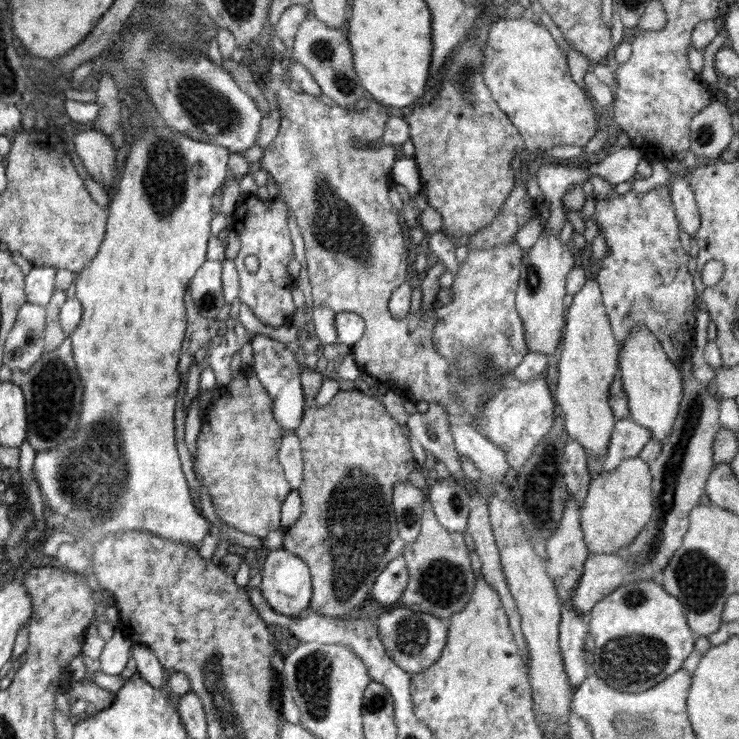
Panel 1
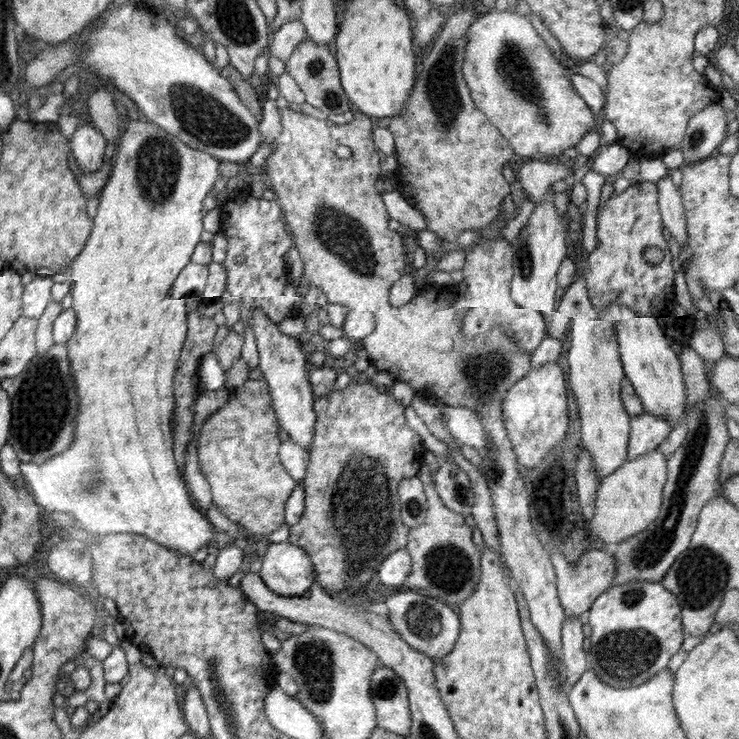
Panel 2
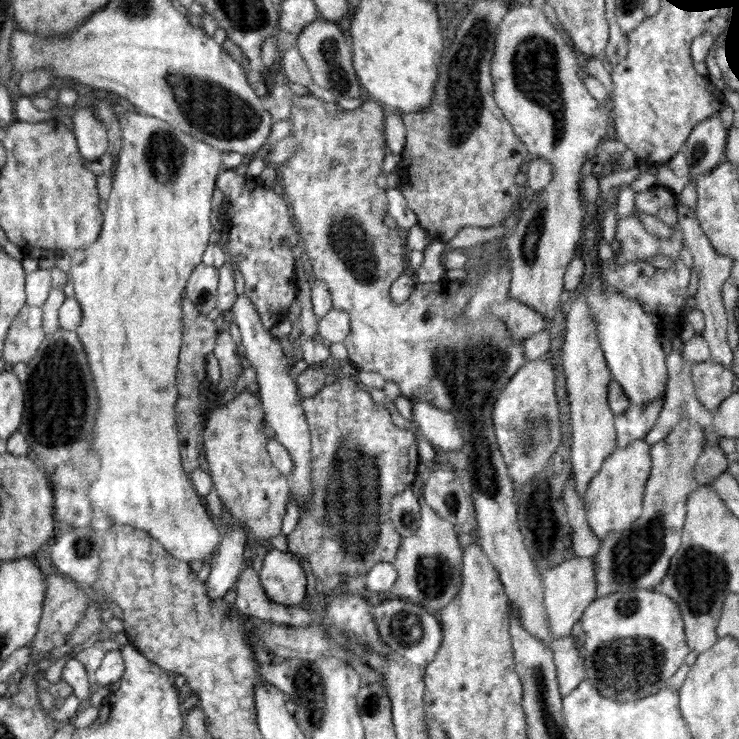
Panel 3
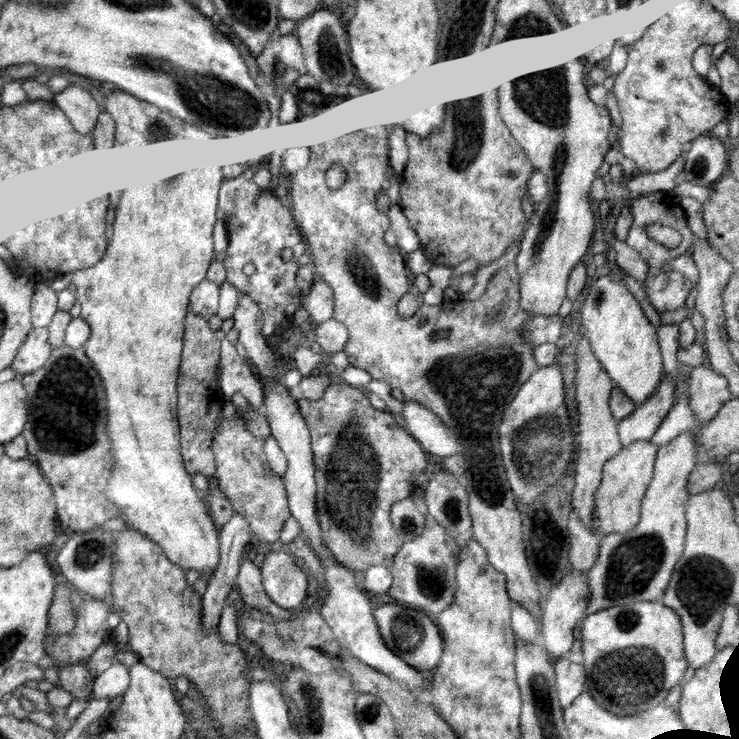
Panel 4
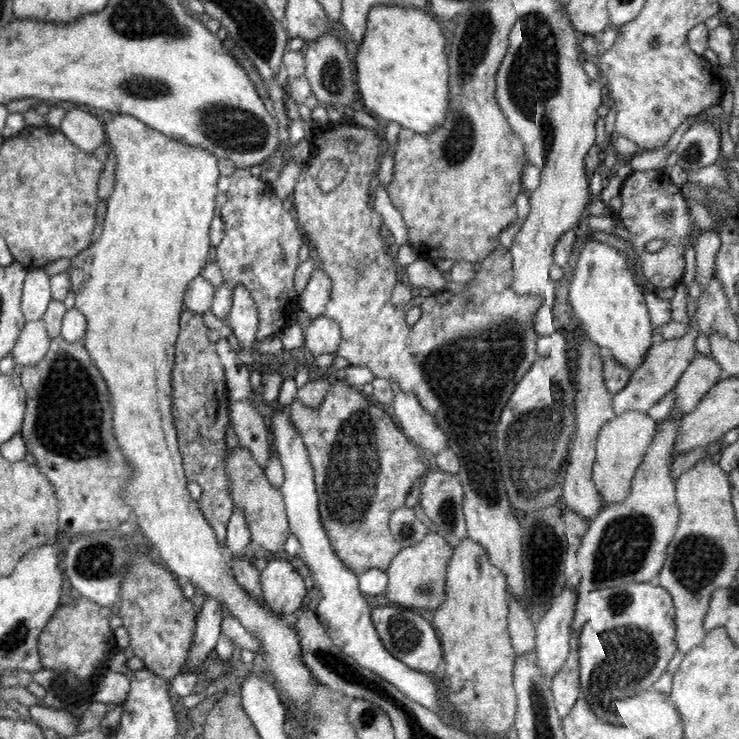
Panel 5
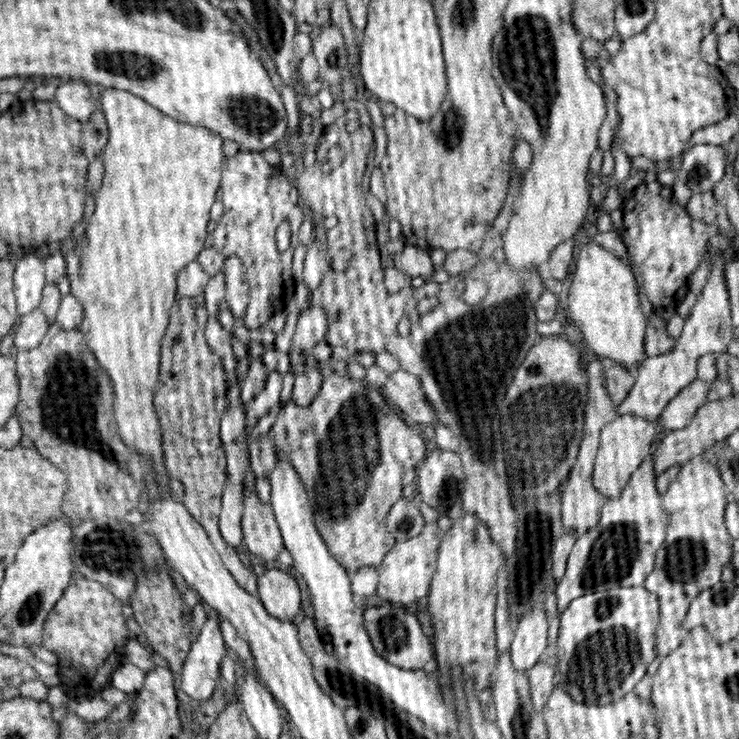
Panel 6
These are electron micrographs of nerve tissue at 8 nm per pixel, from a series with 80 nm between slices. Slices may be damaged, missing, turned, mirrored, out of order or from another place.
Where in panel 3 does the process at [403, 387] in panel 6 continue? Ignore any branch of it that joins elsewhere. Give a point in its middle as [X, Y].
[440, 428]

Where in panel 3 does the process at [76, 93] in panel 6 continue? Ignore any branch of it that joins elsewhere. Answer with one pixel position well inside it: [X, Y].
[92, 138]

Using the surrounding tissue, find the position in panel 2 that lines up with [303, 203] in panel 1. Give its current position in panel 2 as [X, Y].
[296, 205]

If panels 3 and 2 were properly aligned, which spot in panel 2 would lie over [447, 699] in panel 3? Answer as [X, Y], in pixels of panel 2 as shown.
[465, 690]

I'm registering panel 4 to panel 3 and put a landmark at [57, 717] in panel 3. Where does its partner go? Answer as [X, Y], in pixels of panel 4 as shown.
[60, 727]

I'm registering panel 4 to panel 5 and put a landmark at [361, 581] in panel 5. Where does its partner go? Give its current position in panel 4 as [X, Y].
[361, 574]

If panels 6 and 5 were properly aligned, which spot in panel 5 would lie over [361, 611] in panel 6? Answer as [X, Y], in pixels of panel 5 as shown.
[365, 604]

